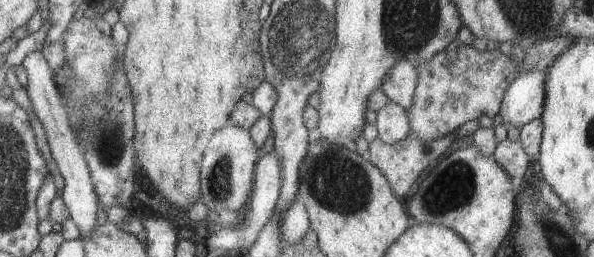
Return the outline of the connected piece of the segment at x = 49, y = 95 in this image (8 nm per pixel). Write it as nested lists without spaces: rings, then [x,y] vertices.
[[[40,51],[28,52],[21,62],[27,74],[27,83],[24,88],[32,106],[32,110],[37,116],[44,130],[46,142],[49,146],[50,156],[54,160],[64,185],[59,195],[65,204],[69,217],[76,224],[79,239],[86,238],[94,228],[96,228],[96,211],[100,206],[98,197],[94,192],[88,167],[84,162],[81,149],[75,139],[75,133],[71,129],[65,108],[61,102],[60,93],[56,88],[56,83],[52,80],[51,68]]]

